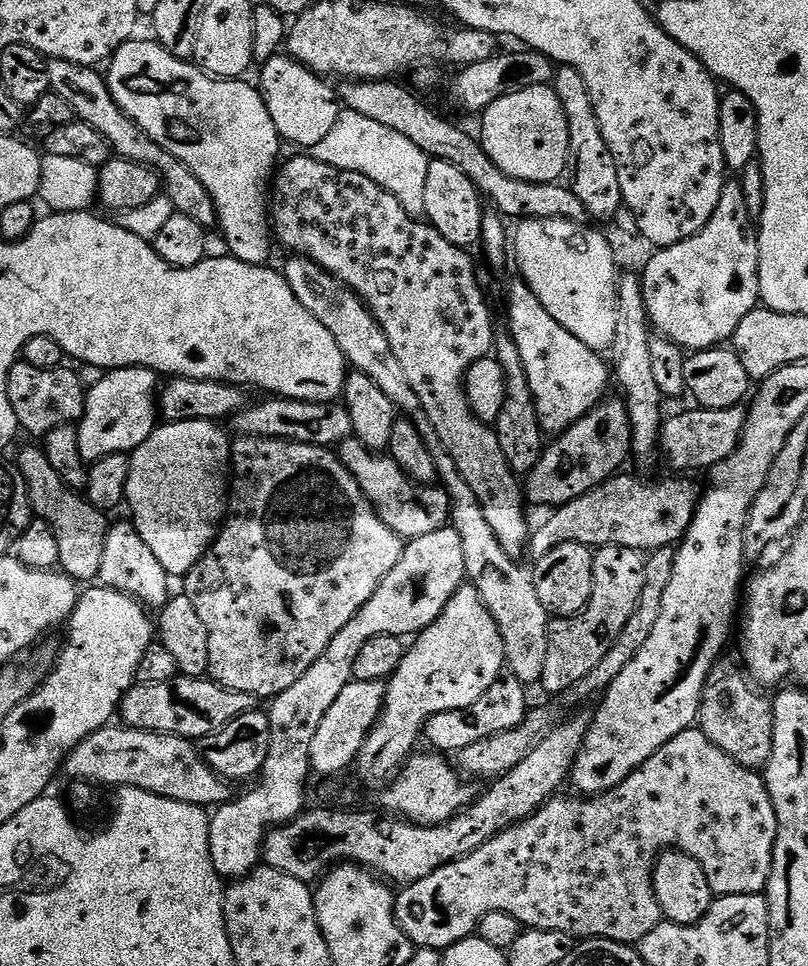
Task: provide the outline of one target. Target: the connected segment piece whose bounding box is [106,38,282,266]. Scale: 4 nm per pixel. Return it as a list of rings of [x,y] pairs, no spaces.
[[[133,38],[125,42],[107,65],[106,79],[114,102],[118,102],[121,110],[143,132],[150,134],[158,146],[174,154],[174,158],[198,174],[198,182],[202,182],[202,186],[210,190],[210,198],[214,198],[218,228],[224,231],[227,251],[247,264],[267,265],[271,261],[268,259],[272,256],[272,244],[274,248],[270,193],[281,159],[282,141],[259,87],[252,85],[251,88],[244,78],[222,80],[209,76],[195,63],[179,60],[170,54],[170,50],[156,43],[155,39],[140,39]]]

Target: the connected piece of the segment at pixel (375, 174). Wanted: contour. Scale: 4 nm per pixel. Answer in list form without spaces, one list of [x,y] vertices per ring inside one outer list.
[[[341,111],[340,120],[326,134],[318,146],[310,149],[310,154],[318,162],[326,162],[335,168],[347,172],[357,172],[382,186],[406,210],[406,214],[420,218],[426,210],[426,174],[430,163],[429,156],[410,138],[398,134],[398,130],[390,130],[390,126],[382,126],[382,122],[370,122],[370,118],[362,118],[362,114]]]

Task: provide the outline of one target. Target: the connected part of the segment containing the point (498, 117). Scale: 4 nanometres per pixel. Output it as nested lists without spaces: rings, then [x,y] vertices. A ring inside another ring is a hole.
[[[534,86],[498,98],[482,113],[486,154],[506,174],[535,184],[550,184],[565,175],[570,164],[572,143],[568,119],[555,87]]]

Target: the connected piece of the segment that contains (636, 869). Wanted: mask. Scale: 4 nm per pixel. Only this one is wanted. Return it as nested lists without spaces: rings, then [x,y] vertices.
[[[693,726],[687,728],[682,734],[678,734],[674,738],[670,738],[670,742],[666,742],[666,746],[662,746],[662,750],[658,750],[650,758],[646,758],[646,762],[642,762],[642,766],[638,766],[638,770],[634,770],[624,779],[621,784],[614,786],[609,792],[602,792],[598,796],[590,796],[585,798],[580,794],[571,794],[572,796],[564,796],[565,794],[557,794],[552,799],[546,801],[538,811],[530,818],[526,818],[522,823],[514,825],[513,828],[507,828],[502,834],[498,834],[494,838],[490,838],[490,842],[486,842],[482,846],[478,846],[478,850],[474,850],[468,856],[458,858],[454,862],[450,862],[446,866],[442,866],[438,870],[434,870],[434,874],[430,874],[426,878],[422,878],[418,882],[409,884],[399,889],[396,896],[396,921],[398,926],[412,939],[413,945],[416,948],[434,948],[443,950],[454,946],[460,940],[467,940],[469,936],[477,931],[479,922],[482,918],[486,918],[486,914],[494,914],[501,912],[502,914],[511,914],[512,917],[518,918],[518,922],[525,929],[537,928],[538,930],[558,930],[565,932],[570,937],[579,938],[580,940],[613,940],[619,944],[627,944],[629,946],[639,945],[642,938],[646,938],[646,934],[650,934],[650,930],[654,930],[654,926],[658,926],[662,922],[662,913],[658,906],[658,898],[652,889],[652,870],[656,866],[656,861],[661,852],[665,850],[675,850],[678,852],[685,852],[690,854],[690,858],[694,858],[702,866],[702,870],[706,874],[706,878],[710,882],[710,890],[713,897],[719,898],[721,896],[754,896],[763,893],[768,887],[768,879],[772,873],[772,863],[774,862],[774,846],[776,845],[776,835],[778,834],[778,818],[774,814],[774,802],[768,793],[768,785],[764,782],[764,777],[759,771],[742,766],[738,762],[734,762],[734,758],[730,758],[722,750],[718,750],[718,746],[714,746],[714,742],[710,742],[710,738],[706,738],[706,734],[701,732],[699,727]]]

